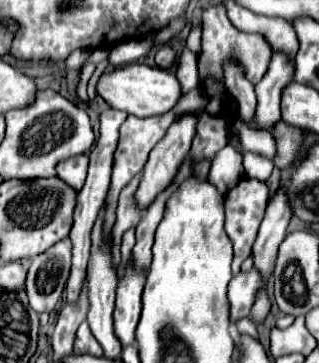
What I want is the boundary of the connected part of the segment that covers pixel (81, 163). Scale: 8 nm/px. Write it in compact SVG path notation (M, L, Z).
M79 154L77 158L67 158L65 162L59 162L57 176L73 190L81 190L87 176L87 166L89 166L89 156Z

